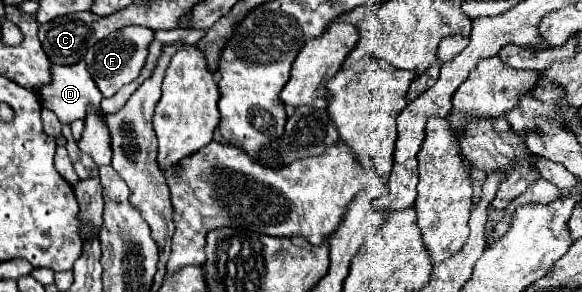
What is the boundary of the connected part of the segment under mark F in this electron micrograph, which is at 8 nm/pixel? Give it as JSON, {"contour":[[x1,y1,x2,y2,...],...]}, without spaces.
{"contour":[[124,27,120,31,116,31,114,35,108,35,106,39,98,41,88,53,86,53,86,65,88,71,94,79,94,83,98,85,100,93,104,97,112,97,118,89,122,89,124,85,128,85,144,67,146,55,148,55,148,45,152,41,152,33,146,27]]}

